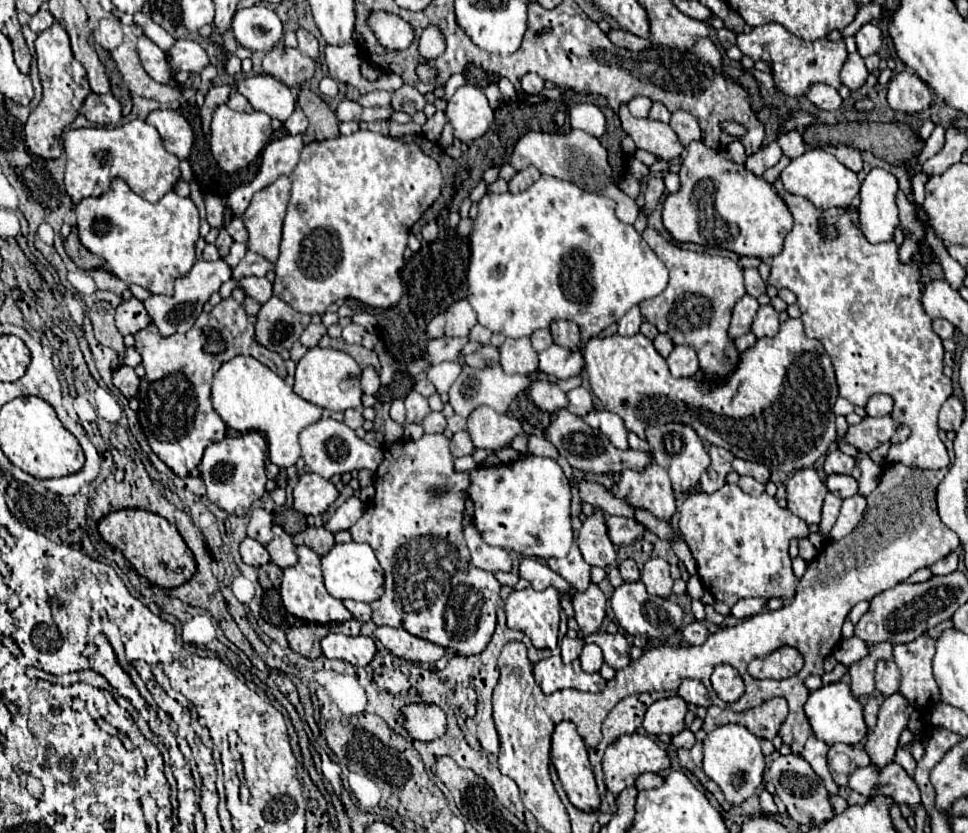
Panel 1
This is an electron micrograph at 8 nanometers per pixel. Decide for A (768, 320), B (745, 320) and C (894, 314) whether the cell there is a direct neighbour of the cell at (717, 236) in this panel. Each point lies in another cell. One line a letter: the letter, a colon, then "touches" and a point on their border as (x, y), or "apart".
A: apart
B: apart
C: touches (789, 230)

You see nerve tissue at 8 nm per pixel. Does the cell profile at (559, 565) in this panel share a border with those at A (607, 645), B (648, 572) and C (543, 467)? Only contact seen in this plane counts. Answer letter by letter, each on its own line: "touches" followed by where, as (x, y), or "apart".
A: apart
B: apart
C: touches (571, 544)

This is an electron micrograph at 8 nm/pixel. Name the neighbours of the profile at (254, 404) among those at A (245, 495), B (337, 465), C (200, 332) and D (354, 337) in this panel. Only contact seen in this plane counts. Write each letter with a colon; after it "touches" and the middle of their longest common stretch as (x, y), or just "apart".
A: touches (264, 436)
B: touches (302, 429)
C: touches (221, 366)
D: apart

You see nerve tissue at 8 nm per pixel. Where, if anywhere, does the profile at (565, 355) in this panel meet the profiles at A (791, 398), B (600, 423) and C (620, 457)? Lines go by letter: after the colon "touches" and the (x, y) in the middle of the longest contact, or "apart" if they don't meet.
A: touches (584, 363)
B: apart
C: apart

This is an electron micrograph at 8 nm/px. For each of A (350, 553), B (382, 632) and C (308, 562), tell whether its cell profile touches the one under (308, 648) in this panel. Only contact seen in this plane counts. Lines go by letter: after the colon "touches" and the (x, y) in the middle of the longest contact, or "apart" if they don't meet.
A: apart
B: apart
C: touches (319, 623)

